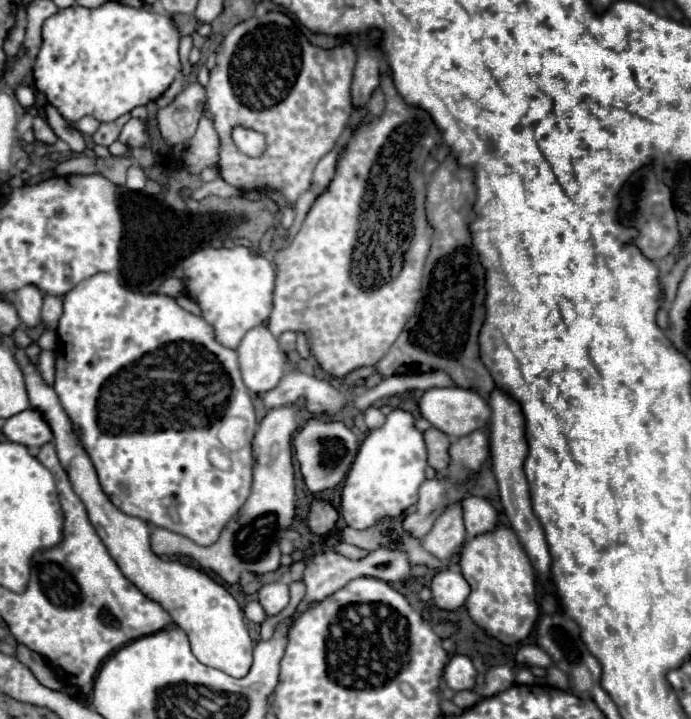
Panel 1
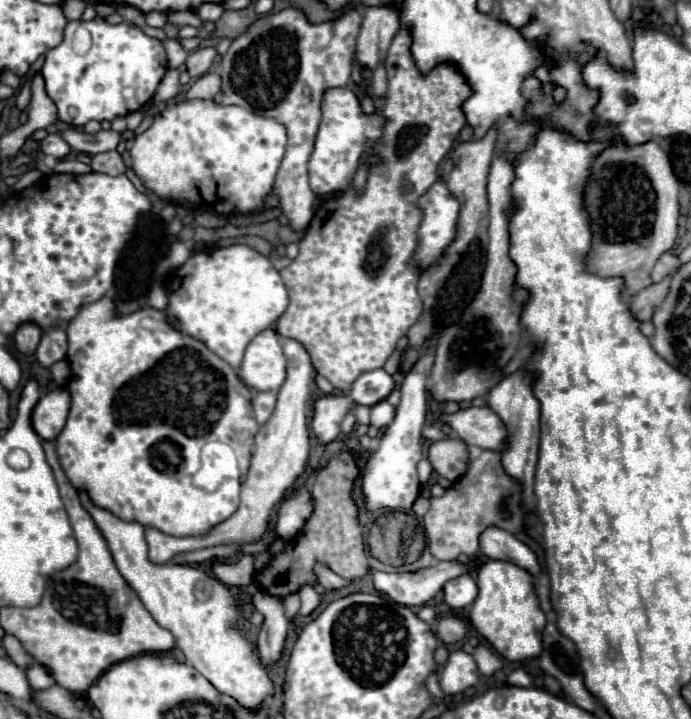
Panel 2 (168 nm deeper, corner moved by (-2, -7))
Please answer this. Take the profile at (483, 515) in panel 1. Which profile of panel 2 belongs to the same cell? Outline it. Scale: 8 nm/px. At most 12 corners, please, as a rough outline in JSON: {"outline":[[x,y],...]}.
{"outline":[[496,525],[482,531],[482,557],[538,575],[534,551]]}

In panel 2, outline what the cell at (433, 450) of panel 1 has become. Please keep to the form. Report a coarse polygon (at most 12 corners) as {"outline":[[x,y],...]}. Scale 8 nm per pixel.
{"outline":[[460,439],[434,441],[428,459],[438,475],[458,481],[468,449]]}

